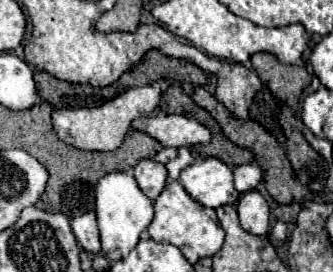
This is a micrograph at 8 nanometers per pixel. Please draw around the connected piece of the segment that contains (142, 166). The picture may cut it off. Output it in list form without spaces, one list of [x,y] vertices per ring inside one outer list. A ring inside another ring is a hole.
[[[143,159],[135,165],[135,179],[137,179],[141,191],[151,201],[155,201],[167,183],[167,169],[163,163],[157,163],[153,159]]]

